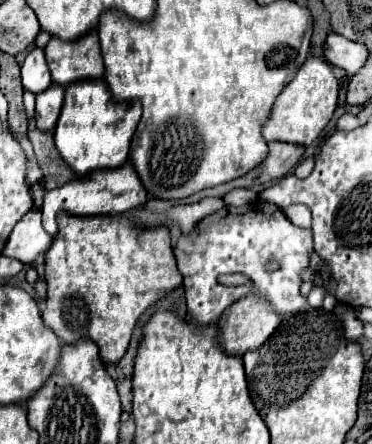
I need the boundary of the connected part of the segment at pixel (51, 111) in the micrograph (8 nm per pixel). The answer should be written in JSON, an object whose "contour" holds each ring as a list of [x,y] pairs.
{"contour":[[[52,83],[46,93],[36,95],[36,125],[40,131],[50,131],[62,111],[64,103],[64,89],[58,89],[58,85]]]}

